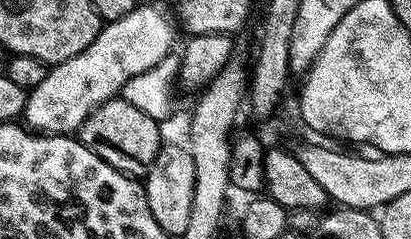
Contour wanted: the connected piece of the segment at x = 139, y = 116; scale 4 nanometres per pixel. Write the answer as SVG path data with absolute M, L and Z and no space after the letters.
M123 97L109 98L99 104L83 120L79 131L79 140L95 156L107 160L111 168L124 174L144 176L149 173L151 164L155 164L155 156L160 152L163 139L158 119L147 116L147 112L139 112L135 104L127 104Z

